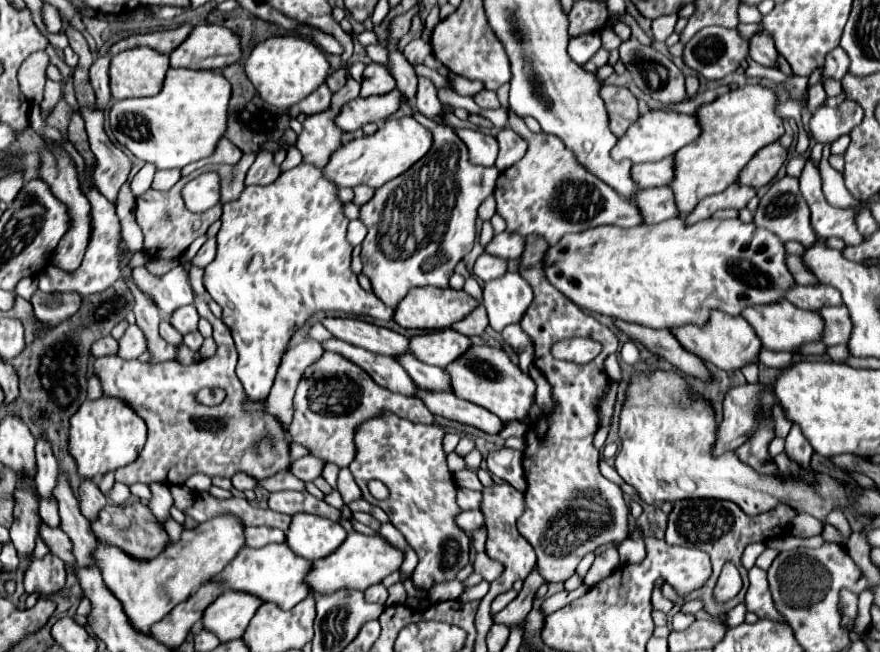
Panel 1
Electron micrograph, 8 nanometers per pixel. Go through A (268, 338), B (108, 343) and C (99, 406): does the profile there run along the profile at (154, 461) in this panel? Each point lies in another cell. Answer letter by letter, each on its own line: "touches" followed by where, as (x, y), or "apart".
A: touches (236, 363)
B: touches (103, 355)
C: touches (140, 418)

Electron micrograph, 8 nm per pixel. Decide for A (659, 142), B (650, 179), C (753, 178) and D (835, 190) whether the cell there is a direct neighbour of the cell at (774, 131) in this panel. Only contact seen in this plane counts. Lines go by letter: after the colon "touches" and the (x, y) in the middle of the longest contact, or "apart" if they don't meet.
A: touches (695, 138)
B: touches (673, 170)
C: touches (752, 157)
D: apart

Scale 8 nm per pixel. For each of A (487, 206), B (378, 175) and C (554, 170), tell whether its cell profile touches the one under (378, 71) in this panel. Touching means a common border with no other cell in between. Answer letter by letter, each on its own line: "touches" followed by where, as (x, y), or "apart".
A: apart
B: apart
C: apart

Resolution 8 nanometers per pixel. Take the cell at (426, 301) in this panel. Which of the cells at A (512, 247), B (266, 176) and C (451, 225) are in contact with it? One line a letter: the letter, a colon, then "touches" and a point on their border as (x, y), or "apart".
A: apart
B: apart
C: touches (420, 286)

